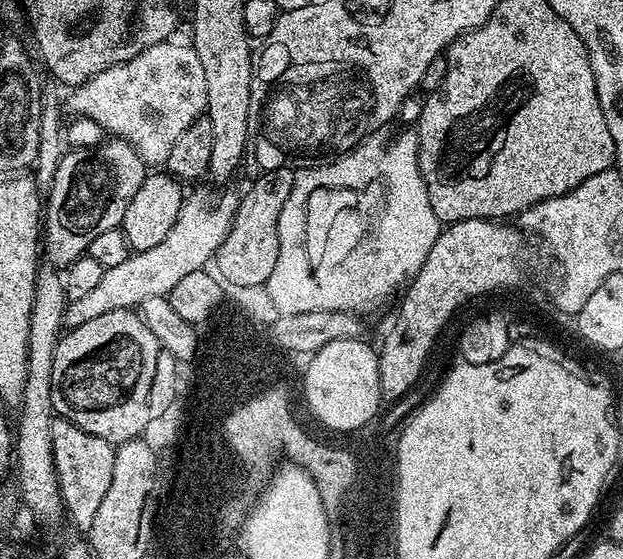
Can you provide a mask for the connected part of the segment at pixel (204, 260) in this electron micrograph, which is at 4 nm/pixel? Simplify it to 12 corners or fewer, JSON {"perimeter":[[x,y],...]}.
{"perimeter":[[190,193],[157,246],[103,269],[68,329],[170,297],[229,234],[236,193]]}

